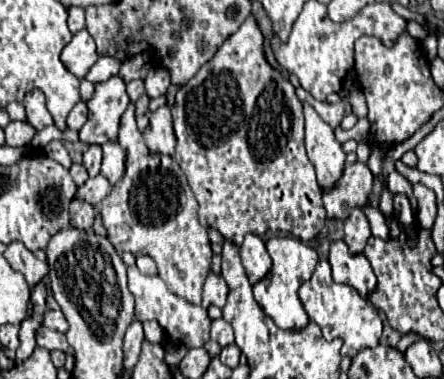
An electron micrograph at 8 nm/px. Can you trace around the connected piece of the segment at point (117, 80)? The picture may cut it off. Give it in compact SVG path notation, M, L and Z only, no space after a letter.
M119 74L105 82L97 82L95 94L87 102L89 118L79 130L79 140L85 144L105 144L107 140L117 140L119 118L129 102L125 80Z

